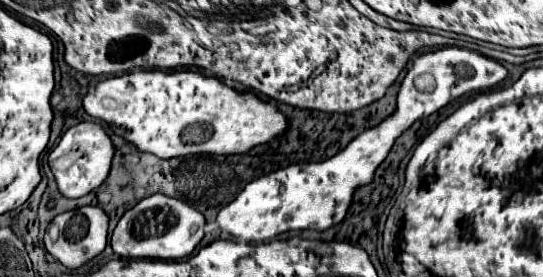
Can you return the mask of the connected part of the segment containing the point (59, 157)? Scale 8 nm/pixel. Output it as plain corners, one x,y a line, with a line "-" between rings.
81,122
69,128
57,148
49,154
49,166
57,180
59,192
67,198
81,198
93,190
97,190
109,176
111,160
115,154
115,144
107,132
107,128
99,122

